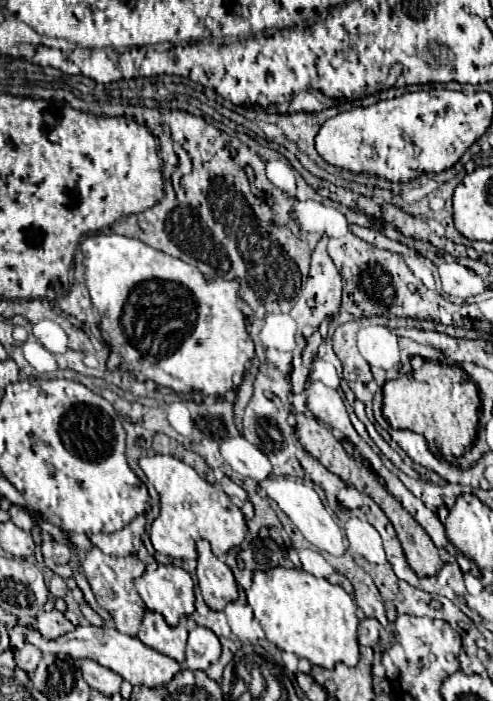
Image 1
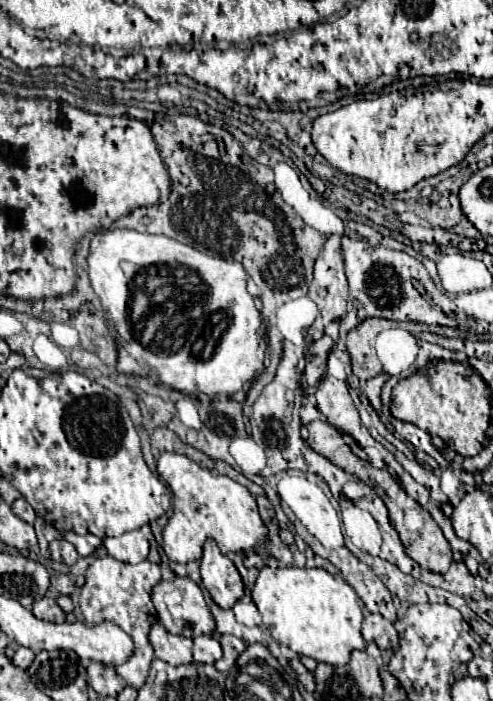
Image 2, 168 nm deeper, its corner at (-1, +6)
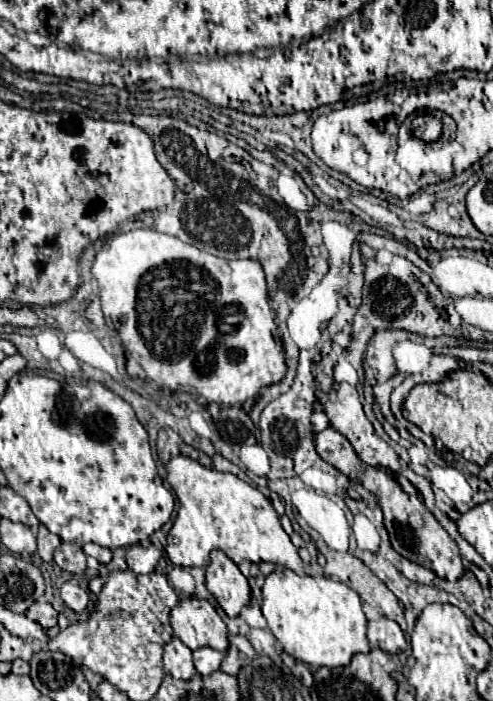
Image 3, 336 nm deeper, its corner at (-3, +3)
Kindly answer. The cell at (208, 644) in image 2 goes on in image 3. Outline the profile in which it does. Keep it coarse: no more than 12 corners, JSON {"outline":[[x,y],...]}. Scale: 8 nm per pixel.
{"outline":[[213,647],[193,651],[199,675],[211,675],[219,669],[223,653]]}

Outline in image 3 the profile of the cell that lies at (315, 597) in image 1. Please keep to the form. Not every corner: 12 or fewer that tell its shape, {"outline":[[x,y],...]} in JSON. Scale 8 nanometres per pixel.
{"outline":[[265,577],[285,653],[343,667],[369,653],[361,599],[331,577]]}

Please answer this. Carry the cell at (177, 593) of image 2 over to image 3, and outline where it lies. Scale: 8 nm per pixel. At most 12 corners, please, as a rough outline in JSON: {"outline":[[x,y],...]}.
{"outline":[[205,599],[171,609],[173,633],[193,651],[225,653],[227,627]]}

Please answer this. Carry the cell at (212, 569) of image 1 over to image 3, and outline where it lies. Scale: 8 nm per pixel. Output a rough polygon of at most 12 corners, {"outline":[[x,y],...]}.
{"outline":[[211,551],[205,585],[229,617],[251,599],[247,579]]}

